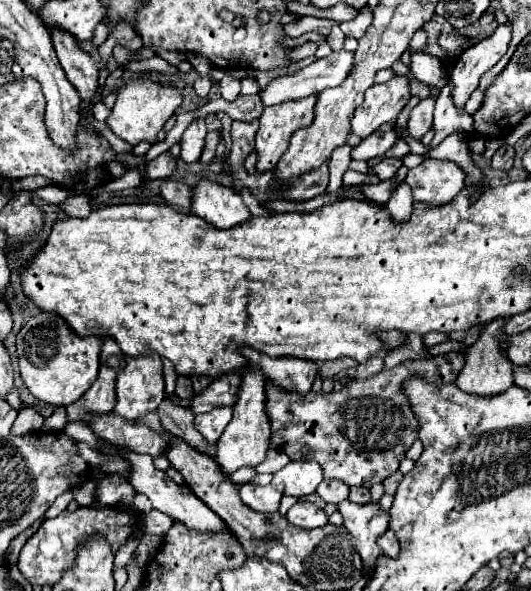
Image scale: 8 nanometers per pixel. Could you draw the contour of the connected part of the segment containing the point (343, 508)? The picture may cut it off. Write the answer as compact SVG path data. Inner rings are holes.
M348 499L338 503L338 513L344 517L344 527L356 539L356 549L364 561L364 567L374 569L376 559L382 555L376 539L388 529L388 513L382 511L380 505L356 505Z

